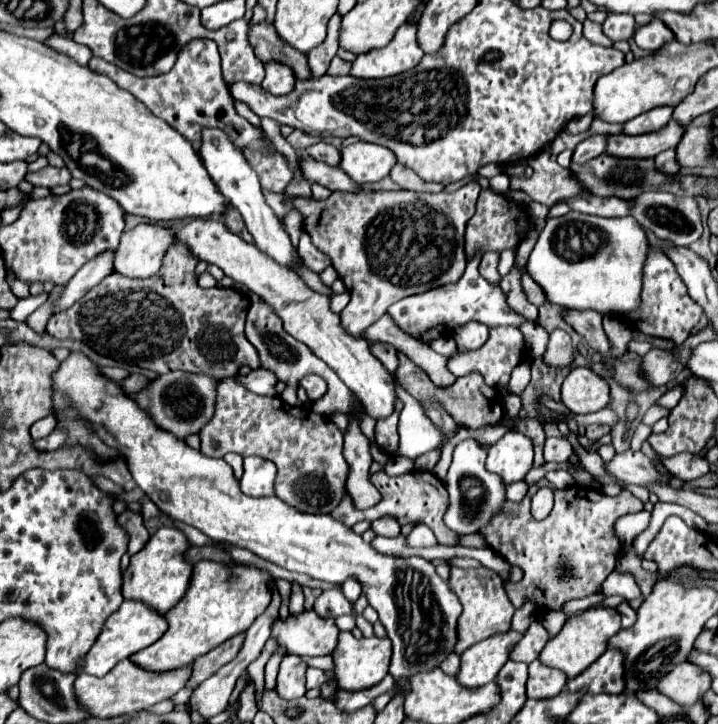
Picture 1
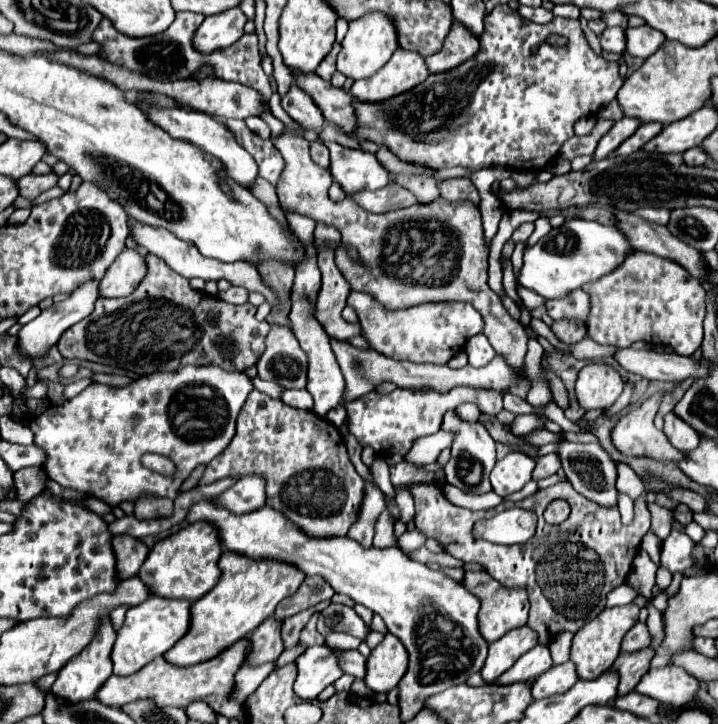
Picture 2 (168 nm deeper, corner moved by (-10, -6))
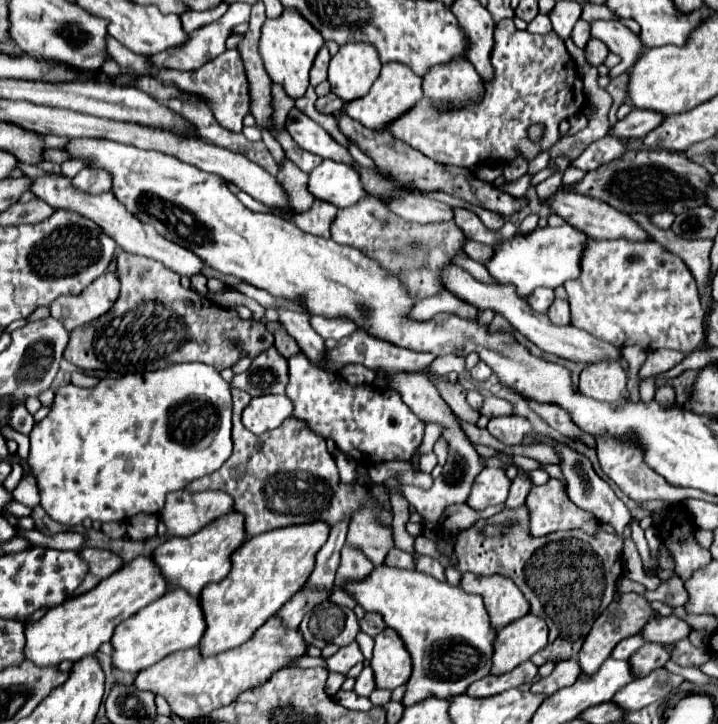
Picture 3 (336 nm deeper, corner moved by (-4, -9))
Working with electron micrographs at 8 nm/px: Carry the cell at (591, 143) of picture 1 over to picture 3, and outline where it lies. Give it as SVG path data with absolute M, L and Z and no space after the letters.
M632 109L622 121L616 121L610 127L610 135L614 137L634 137L642 139L648 131L656 129L664 117L656 117L656 113L644 113L644 109Z

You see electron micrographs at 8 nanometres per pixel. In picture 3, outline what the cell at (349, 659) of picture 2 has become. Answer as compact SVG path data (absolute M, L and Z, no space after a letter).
M364 665L362 673L356 677L354 691L356 691L358 695L364 695L364 697L370 697L370 693L374 691L374 673L372 673L370 665Z

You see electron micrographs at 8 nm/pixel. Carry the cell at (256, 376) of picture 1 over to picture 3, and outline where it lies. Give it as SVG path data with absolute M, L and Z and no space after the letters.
M184 363L184 365L170 365L168 369L158 371L144 371L144 373L128 373L120 379L102 379L92 389L82 389L76 385L64 385L56 391L56 399L52 405L52 411L38 423L34 423L34 429L30 431L30 455L28 465L32 467L32 475L36 477L38 491L40 491L40 505L44 511L58 523L76 527L84 519L92 521L128 521L130 517L138 513L158 513L164 507L166 495L172 491L184 489L190 481L204 477L212 471L216 471L232 453L232 393L230 385L220 377L220 373L206 363Z

